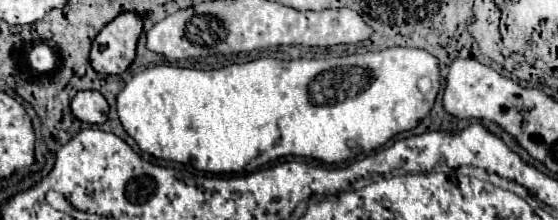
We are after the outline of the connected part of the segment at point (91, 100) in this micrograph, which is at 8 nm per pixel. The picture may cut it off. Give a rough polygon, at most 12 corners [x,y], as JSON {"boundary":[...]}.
{"boundary":[[83,90],[71,100],[81,122],[103,124],[109,104],[101,92]]}

